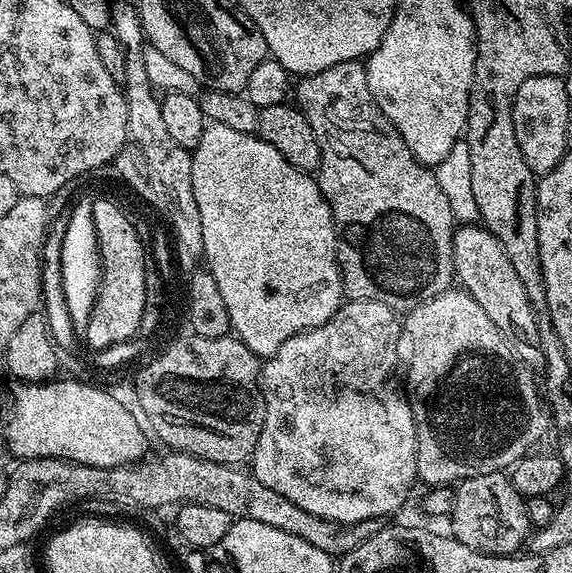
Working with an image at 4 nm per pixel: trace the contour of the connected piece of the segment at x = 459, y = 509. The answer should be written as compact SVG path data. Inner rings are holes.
M504 472L475 475L460 482L452 490L451 536L459 543L467 543L480 553L490 553L496 557L507 557L518 552L521 544L531 537L529 516L525 510L526 498L515 491L512 480Z

